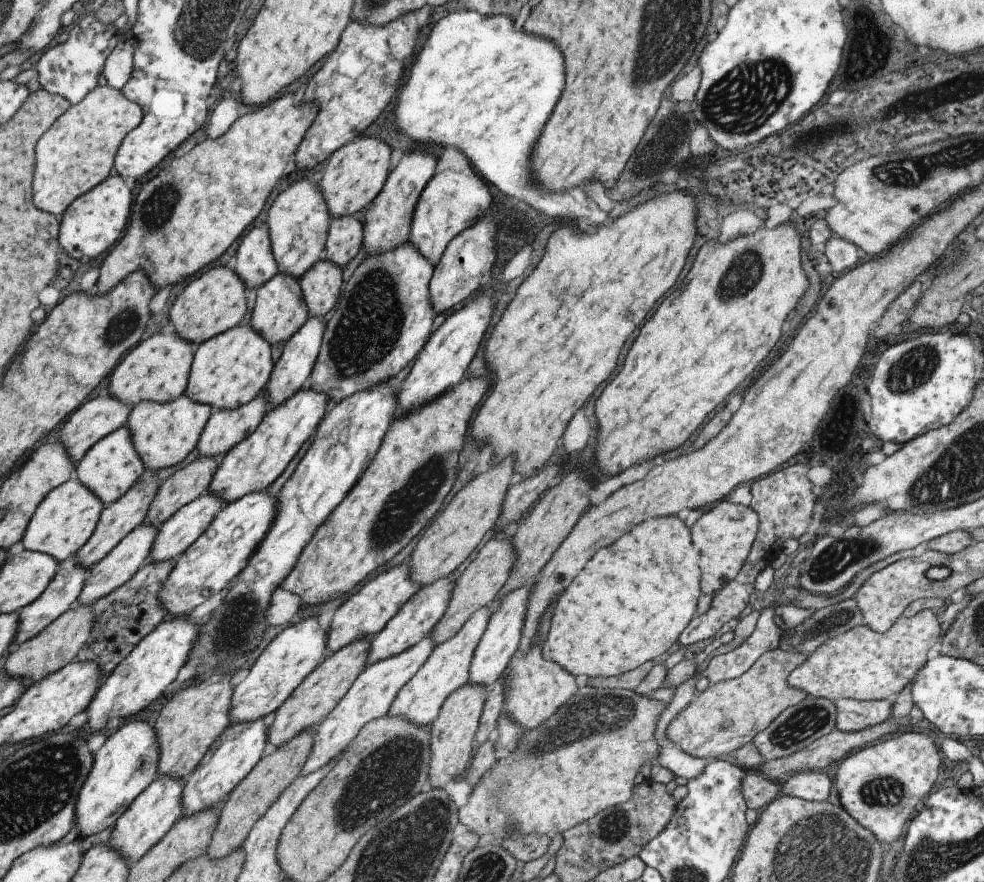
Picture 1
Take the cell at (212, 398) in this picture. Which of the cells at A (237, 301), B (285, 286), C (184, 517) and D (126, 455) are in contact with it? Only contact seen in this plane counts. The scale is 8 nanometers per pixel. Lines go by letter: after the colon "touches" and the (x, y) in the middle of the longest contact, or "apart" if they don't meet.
A: touches (217, 334)
B: touches (258, 334)
C: apart
D: apart

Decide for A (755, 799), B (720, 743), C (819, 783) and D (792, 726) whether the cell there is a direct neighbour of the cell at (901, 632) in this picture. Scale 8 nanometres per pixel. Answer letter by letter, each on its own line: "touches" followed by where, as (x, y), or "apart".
A: apart
B: touches (793, 687)
C: apart
D: touches (819, 697)

